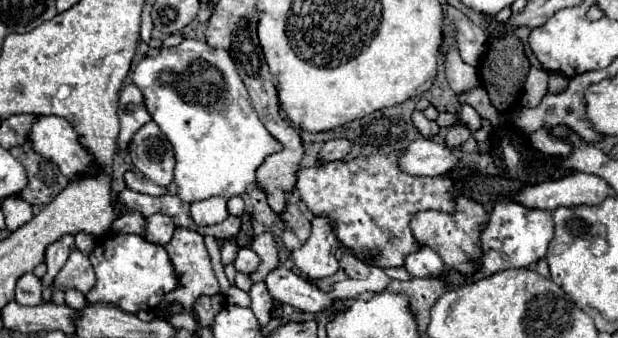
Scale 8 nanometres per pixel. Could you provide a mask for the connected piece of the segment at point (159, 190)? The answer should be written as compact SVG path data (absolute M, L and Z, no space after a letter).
M126 172L124 174L124 182L134 192L142 192L142 194L150 194L150 196L164 196L166 194L166 188L148 182L148 178L140 176L138 172Z

